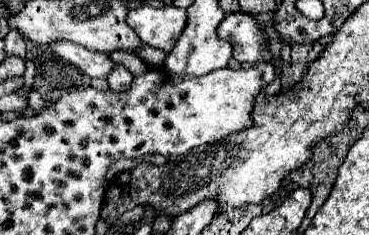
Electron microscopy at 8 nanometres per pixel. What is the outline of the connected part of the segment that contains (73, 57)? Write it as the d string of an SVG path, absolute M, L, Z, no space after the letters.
M55 41L49 45L53 49L53 53L65 61L69 61L71 65L83 69L89 77L101 77L105 79L107 73L113 69L113 61L109 59L107 53L97 53L97 51L89 51L83 49L81 45L73 45L71 41Z

